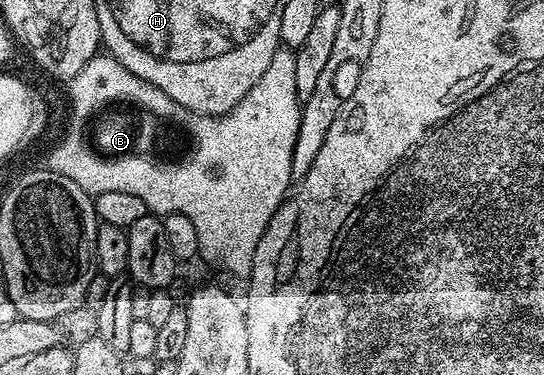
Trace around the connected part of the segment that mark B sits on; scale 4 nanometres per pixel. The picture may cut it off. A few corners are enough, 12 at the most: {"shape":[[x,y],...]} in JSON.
{"shape":[[277,49],[201,117],[94,56],[47,168],[181,213],[236,277],[289,196],[302,102]]}

